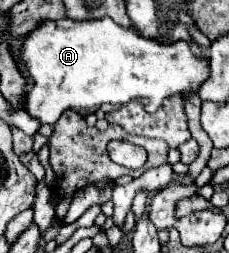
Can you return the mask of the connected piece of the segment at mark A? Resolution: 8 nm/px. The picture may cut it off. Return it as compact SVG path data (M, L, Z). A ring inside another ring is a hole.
M109 17L97 21L59 19L39 23L39 27L25 37L19 59L35 83L27 95L25 111L41 125L55 125L67 109L91 111L103 103L125 105L134 99L149 99L147 109L155 113L165 97L175 93L187 95L191 89L197 91L209 77L207 59L191 55L185 41L161 45L141 37L133 27L119 27ZM49 87L59 87L61 91Z

